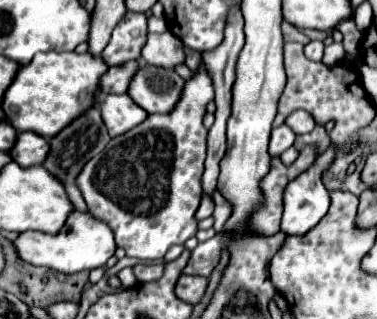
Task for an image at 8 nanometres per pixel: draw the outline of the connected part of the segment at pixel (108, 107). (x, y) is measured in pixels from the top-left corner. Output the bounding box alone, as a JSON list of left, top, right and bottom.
[100,94,148,138]

